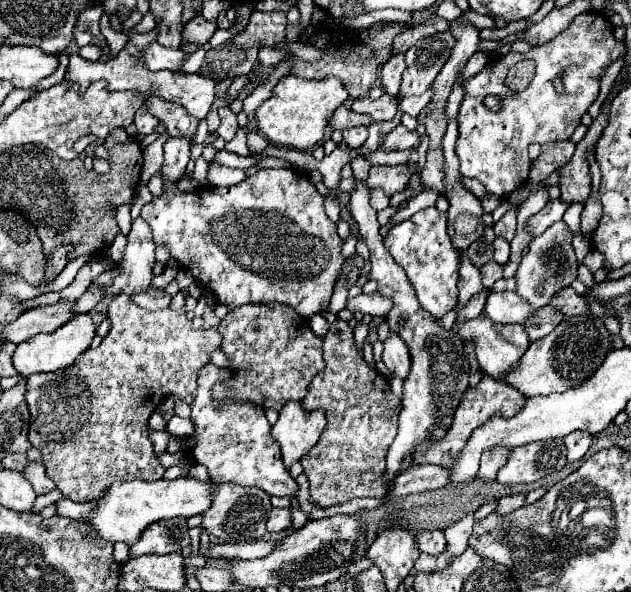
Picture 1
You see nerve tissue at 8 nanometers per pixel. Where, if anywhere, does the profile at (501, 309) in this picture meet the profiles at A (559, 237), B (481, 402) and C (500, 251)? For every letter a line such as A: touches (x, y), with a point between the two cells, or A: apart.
A: touches (525, 299)
B: apart
C: apart

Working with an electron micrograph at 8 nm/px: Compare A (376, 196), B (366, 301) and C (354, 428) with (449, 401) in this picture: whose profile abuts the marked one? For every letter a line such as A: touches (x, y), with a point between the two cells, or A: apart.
A: touches (370, 203)
B: touches (388, 298)
C: touches (388, 449)

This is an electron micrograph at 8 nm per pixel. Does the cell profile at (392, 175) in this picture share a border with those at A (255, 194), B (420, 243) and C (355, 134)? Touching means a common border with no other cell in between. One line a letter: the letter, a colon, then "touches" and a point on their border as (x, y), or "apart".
A: apart
B: apart
C: apart

